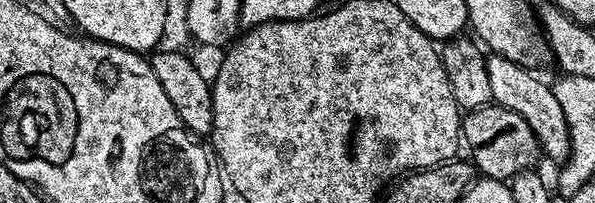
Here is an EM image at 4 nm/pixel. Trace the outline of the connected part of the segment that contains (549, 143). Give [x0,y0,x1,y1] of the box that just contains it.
[487,54,571,164]

